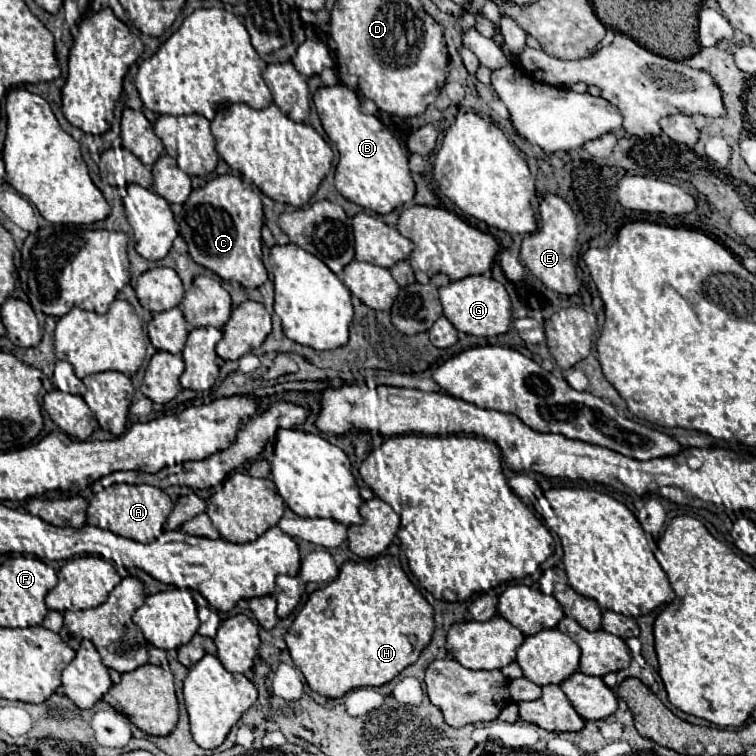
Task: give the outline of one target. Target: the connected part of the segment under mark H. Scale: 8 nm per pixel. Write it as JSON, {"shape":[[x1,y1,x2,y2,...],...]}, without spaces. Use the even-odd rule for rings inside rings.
{"shape":[[379,555,361,563,343,563,335,581,309,595,307,603,289,627,285,643,293,663,305,675,311,691,329,699,337,699,351,689,379,687,395,679,405,667,419,659,421,651,431,641,433,629,433,607,409,581,401,569,401,561,393,555]]}

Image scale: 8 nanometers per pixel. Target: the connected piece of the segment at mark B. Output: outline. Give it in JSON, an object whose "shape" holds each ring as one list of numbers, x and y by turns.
{"shape":[[345,85,321,87,313,97,313,103,327,137,339,151,339,163,335,169,337,191,347,201,379,215,387,215,401,205,413,203,415,183,409,173,409,153,375,115,359,111,355,91]]}

